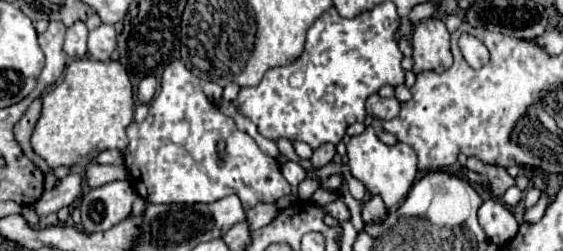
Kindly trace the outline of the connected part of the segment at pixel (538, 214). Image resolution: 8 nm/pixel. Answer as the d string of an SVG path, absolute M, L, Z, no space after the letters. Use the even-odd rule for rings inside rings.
M542 194L540 202L538 202L534 208L530 208L530 210L524 214L526 224L536 224L536 222L538 222L538 220L544 216L544 210L546 210L546 194Z

